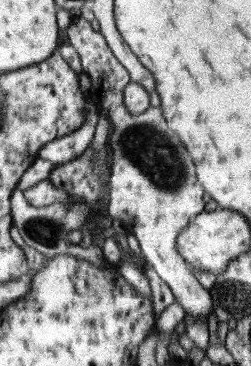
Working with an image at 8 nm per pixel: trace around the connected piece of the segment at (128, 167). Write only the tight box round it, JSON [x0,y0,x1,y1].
[67,16,212,319]

